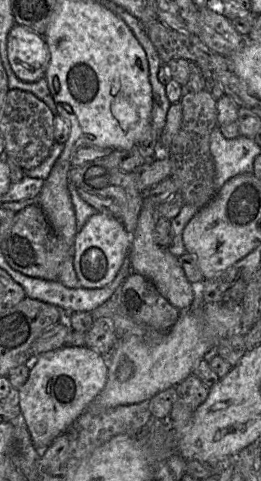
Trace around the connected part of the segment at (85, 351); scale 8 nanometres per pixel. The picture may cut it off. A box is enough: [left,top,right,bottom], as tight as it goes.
[17,345,108,456]

